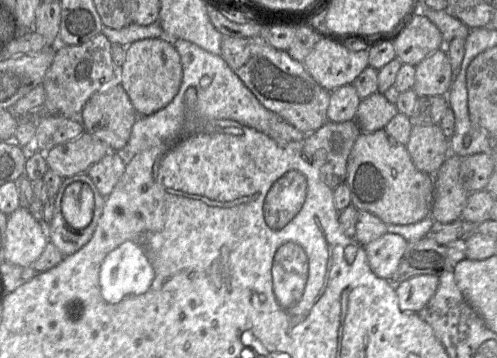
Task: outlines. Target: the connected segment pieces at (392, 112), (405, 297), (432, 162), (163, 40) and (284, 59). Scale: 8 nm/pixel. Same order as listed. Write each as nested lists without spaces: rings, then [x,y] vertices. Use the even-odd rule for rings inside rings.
[[[375,92],[360,101],[354,120],[362,132],[374,132],[384,129],[397,113],[395,104],[390,103],[383,93]]]
[[[419,275],[395,285],[399,309],[418,313],[432,298],[439,284],[439,277]]]
[[[439,124],[414,125],[405,146],[414,166],[429,175],[434,175],[450,154],[449,139]]]
[[[168,37],[145,38],[126,47],[119,83],[138,115],[151,115],[167,106],[177,94],[181,80],[181,59]]]
[[[223,36],[220,56],[266,109],[303,134],[316,131],[328,121],[330,92],[320,86],[303,63],[294,60],[287,51],[273,48],[260,36]]]

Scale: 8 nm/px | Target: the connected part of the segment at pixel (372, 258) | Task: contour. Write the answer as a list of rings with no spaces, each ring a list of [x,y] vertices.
[[[385,233],[378,239],[364,245],[364,250],[372,272],[383,279],[390,280],[398,268],[408,241],[402,236]]]

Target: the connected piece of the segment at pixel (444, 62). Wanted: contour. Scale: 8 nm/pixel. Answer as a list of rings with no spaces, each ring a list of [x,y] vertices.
[[[444,46],[415,66],[412,89],[418,97],[446,96],[452,82],[453,72]]]

